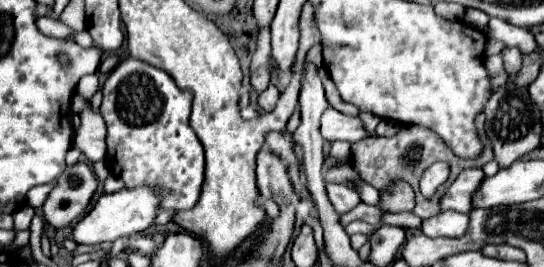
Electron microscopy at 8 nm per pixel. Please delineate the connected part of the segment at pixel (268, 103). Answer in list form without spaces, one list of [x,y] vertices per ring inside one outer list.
[[[270,84],[270,86],[260,94],[258,104],[260,104],[260,108],[262,108],[264,112],[270,112],[270,110],[274,110],[276,100],[278,100],[278,88],[276,88],[274,84]]]

